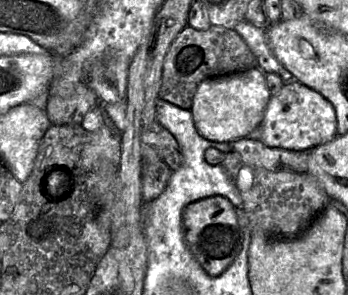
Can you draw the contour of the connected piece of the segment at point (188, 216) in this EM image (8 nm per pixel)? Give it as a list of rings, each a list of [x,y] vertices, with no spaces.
[[[220,195],[206,197],[188,204],[182,212],[182,230],[183,230],[183,237],[184,237],[185,243],[188,249],[190,250],[191,254],[197,260],[197,262],[201,265],[201,267],[205,270],[205,272],[211,276],[221,275],[236,259],[236,257],[239,255],[239,253],[244,247],[245,233],[249,233],[249,245],[250,245],[251,227],[249,225],[247,217],[245,216],[243,211],[238,210],[238,208],[236,208],[229,199]]]

